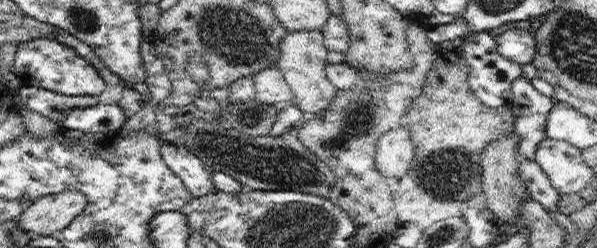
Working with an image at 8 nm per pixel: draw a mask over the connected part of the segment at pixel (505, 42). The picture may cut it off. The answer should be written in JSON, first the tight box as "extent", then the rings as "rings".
{"extent":[496,28,537,63],"rings":[[[509,28],[496,37],[497,51],[505,59],[519,63],[533,63],[537,55],[534,33],[522,28]]]}

